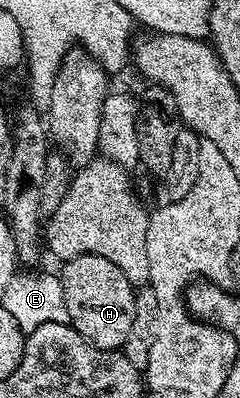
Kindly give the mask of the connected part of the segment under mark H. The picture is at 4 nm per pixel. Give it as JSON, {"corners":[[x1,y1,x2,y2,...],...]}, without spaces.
{"corners":[[93,254,68,260,62,268,65,310,71,327,98,348,122,349,123,343,129,338,129,330,133,330,136,285,131,284,129,278,125,278,125,274,121,274,121,270,109,262,109,258]]}

